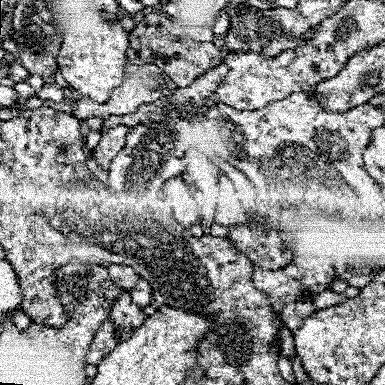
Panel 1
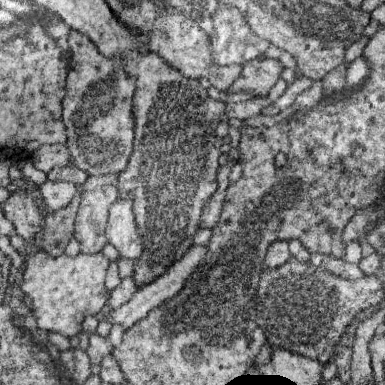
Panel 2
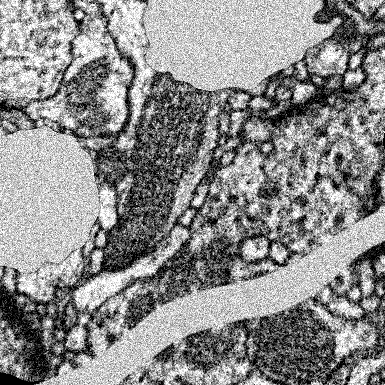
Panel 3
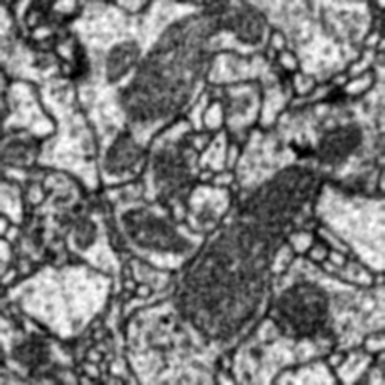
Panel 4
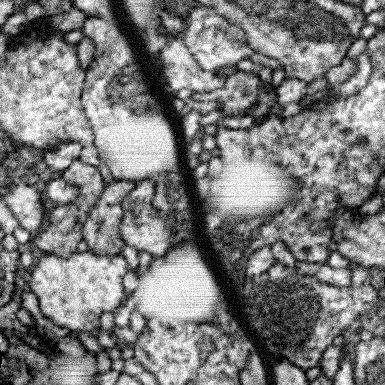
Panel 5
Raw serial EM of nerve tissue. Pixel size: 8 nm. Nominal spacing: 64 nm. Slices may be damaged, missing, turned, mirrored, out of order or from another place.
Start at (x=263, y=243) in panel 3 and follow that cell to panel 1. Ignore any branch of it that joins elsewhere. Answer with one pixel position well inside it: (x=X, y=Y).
(x=126, y=278)

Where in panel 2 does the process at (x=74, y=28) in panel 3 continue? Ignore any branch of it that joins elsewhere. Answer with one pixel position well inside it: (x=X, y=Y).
(x=18, y=93)

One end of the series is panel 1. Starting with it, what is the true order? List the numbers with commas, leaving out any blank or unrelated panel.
1, 4, 5, 2, 3

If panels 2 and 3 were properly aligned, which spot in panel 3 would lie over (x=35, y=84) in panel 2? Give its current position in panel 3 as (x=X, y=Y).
(x=42, y=47)

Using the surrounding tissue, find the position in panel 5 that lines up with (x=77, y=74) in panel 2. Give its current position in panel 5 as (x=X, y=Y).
(x=98, y=67)

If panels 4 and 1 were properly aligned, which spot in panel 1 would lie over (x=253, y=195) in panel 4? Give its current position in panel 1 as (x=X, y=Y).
(x=190, y=251)

